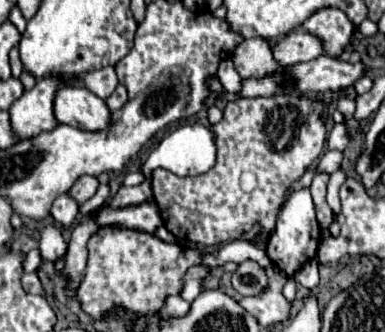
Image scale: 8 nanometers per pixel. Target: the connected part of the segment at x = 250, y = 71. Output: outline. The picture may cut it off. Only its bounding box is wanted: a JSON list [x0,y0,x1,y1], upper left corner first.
[232,37,286,79]

